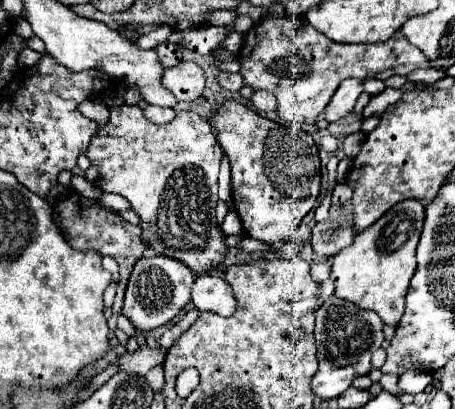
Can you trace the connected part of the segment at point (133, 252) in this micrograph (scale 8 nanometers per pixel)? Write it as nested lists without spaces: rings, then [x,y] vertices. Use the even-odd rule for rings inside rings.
[[[72,188],[66,190],[64,196],[60,196],[54,204],[54,222],[60,228],[60,232],[64,234],[64,238],[68,240],[68,244],[76,250],[86,250],[86,248],[94,248],[104,256],[112,256],[116,258],[118,266],[120,266],[120,282],[118,282],[118,292],[116,292],[116,300],[112,306],[112,312],[118,314],[122,310],[122,302],[124,302],[124,290],[126,290],[126,282],[128,276],[134,268],[134,264],[138,262],[138,258],[142,258],[142,254],[146,252],[148,244],[142,238],[142,230],[140,226],[128,224],[126,220],[122,220],[122,216],[110,208],[104,208],[98,200],[86,200],[82,198],[78,192],[74,192]]]

